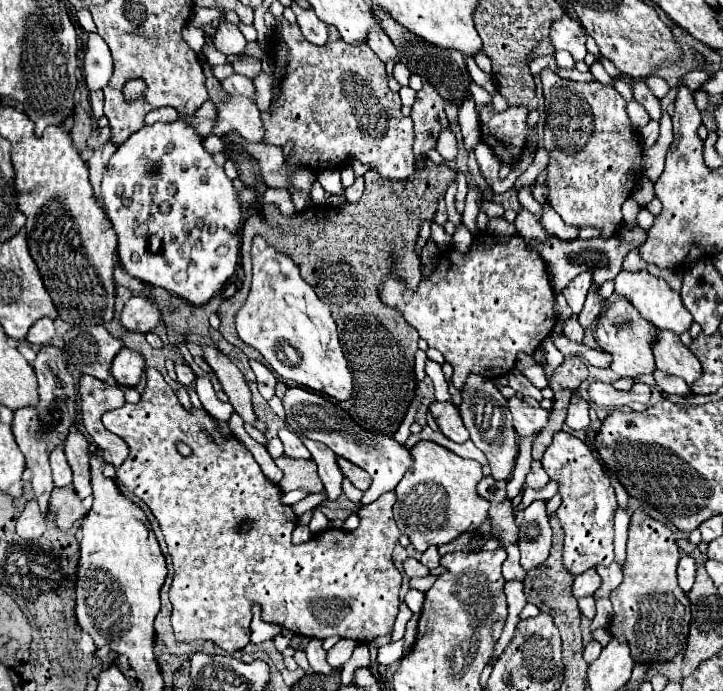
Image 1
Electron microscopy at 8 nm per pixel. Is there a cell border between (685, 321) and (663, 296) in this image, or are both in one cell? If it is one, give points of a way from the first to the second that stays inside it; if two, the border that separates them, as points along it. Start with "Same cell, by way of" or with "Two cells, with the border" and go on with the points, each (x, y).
Same cell, by way of (675, 321)

